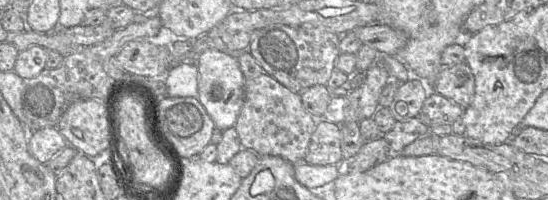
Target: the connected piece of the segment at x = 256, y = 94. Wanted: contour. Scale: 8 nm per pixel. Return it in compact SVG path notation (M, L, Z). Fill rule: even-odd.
M267 73L247 79L244 102L235 129L241 146L258 156L280 156L297 164L304 160L318 120L304 108L301 96L292 92Z

